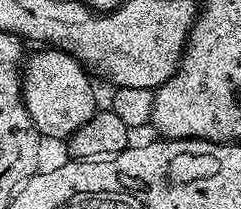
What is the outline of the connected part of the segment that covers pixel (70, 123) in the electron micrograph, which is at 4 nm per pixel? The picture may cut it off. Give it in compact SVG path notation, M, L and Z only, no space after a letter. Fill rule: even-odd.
M38 49L34 56L27 58L22 73L22 104L32 117L39 136L50 139L69 140L84 124L94 116L94 87L87 68L66 51Z

